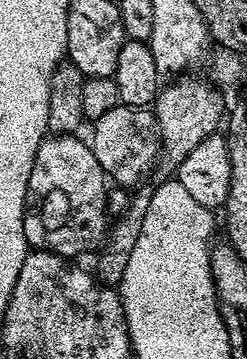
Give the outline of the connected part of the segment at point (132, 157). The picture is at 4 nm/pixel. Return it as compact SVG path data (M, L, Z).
M120 104L93 120L92 127L92 139L88 144L105 174L122 185L137 186L143 180L142 175L153 168L159 154L159 131L155 114L149 108Z

